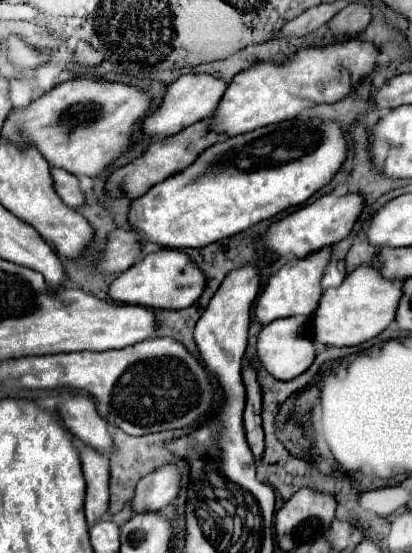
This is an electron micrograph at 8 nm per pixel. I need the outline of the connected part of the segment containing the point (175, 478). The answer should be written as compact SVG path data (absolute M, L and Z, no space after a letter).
M166 463L154 469L138 483L136 495L132 499L132 511L144 513L164 509L178 497L180 485L182 485L182 471L178 465Z

